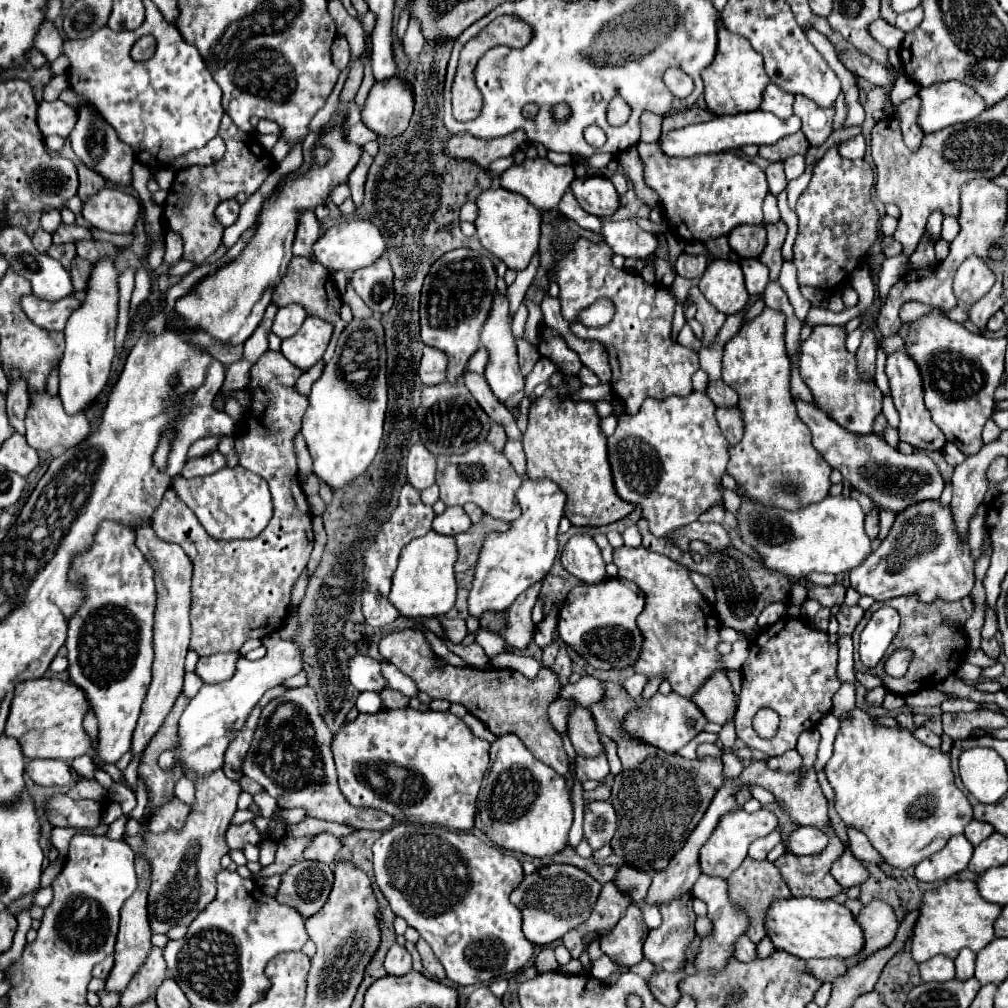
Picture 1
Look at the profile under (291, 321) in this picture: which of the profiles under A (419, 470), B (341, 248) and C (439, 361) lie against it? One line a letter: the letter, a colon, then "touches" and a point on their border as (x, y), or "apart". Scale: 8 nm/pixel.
A: apart
B: apart
C: apart

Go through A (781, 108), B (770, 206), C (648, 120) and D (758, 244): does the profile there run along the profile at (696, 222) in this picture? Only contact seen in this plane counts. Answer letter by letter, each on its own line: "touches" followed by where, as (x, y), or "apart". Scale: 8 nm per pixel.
A: apart
B: touches (762, 206)
C: touches (648, 142)
D: touches (744, 224)

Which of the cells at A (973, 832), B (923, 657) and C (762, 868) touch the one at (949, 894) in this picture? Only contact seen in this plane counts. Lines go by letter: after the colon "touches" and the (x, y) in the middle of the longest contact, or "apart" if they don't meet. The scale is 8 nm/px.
A: apart
B: apart
C: apart

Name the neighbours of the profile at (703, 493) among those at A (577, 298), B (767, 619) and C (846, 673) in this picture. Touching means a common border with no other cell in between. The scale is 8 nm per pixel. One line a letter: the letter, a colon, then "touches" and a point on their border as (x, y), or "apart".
A: touches (658, 398)
B: apart
C: apart

